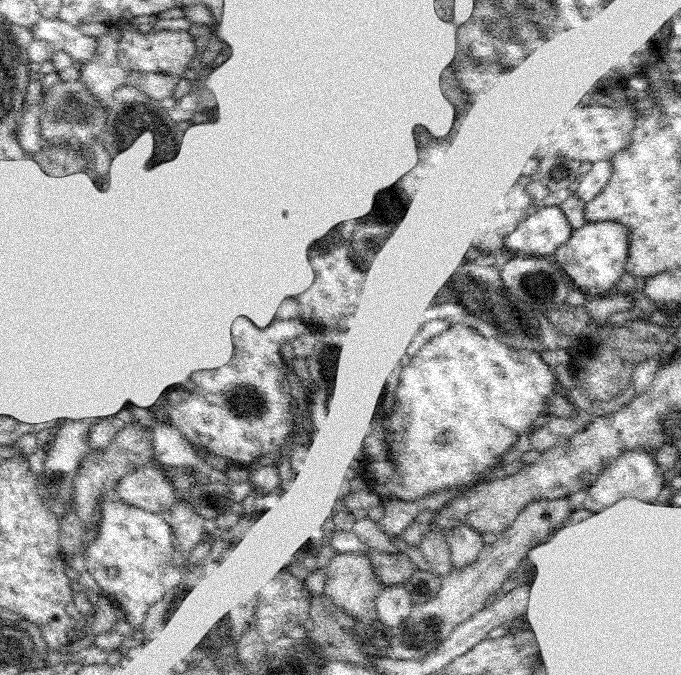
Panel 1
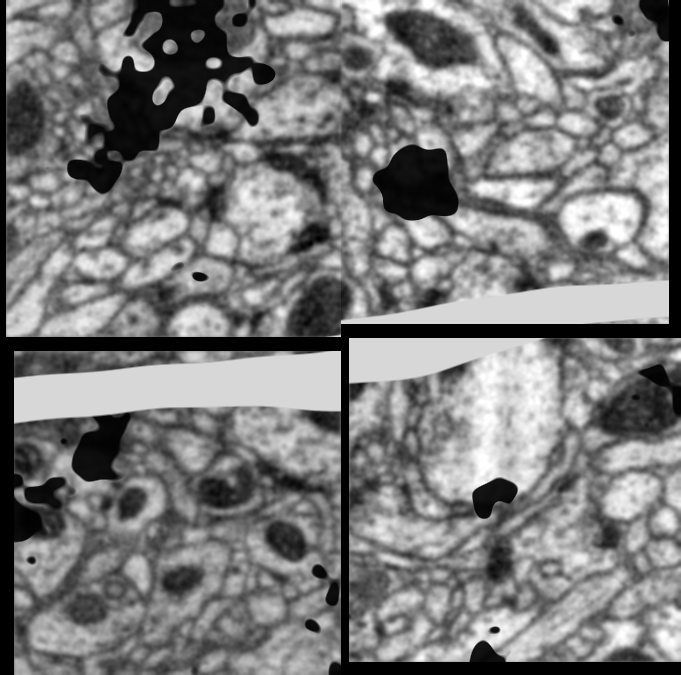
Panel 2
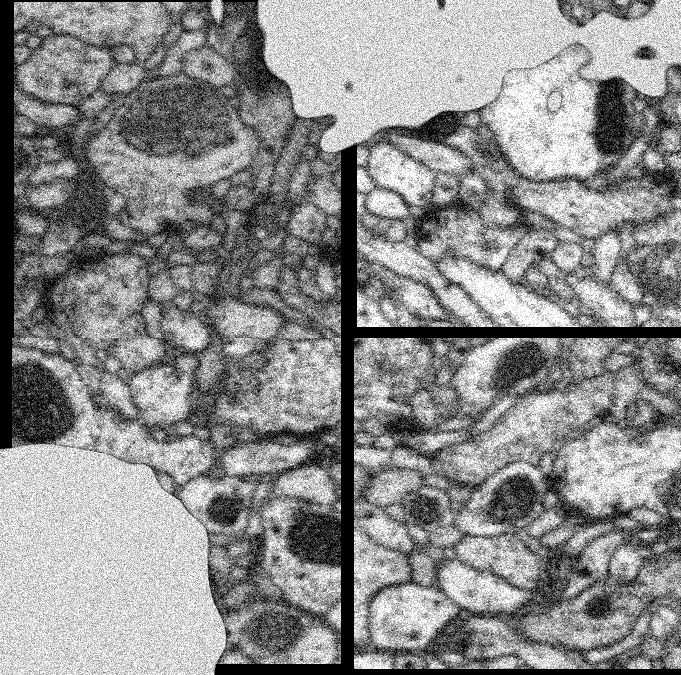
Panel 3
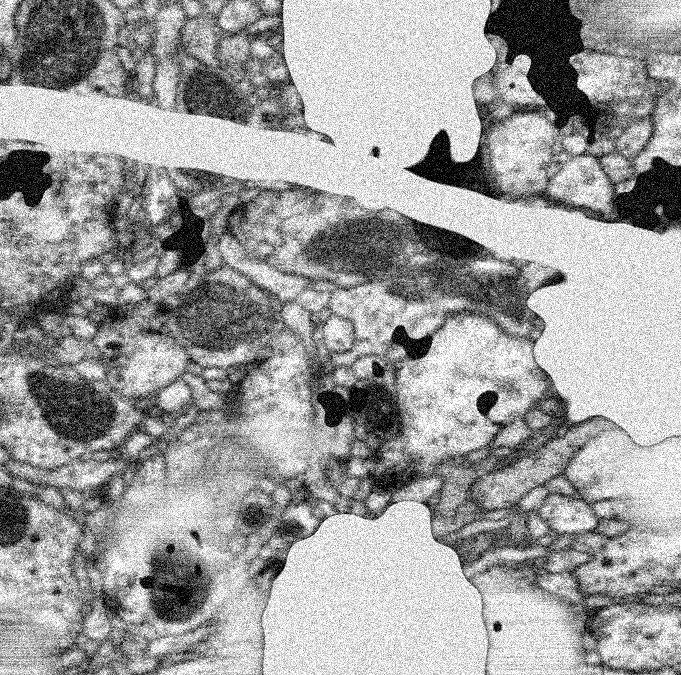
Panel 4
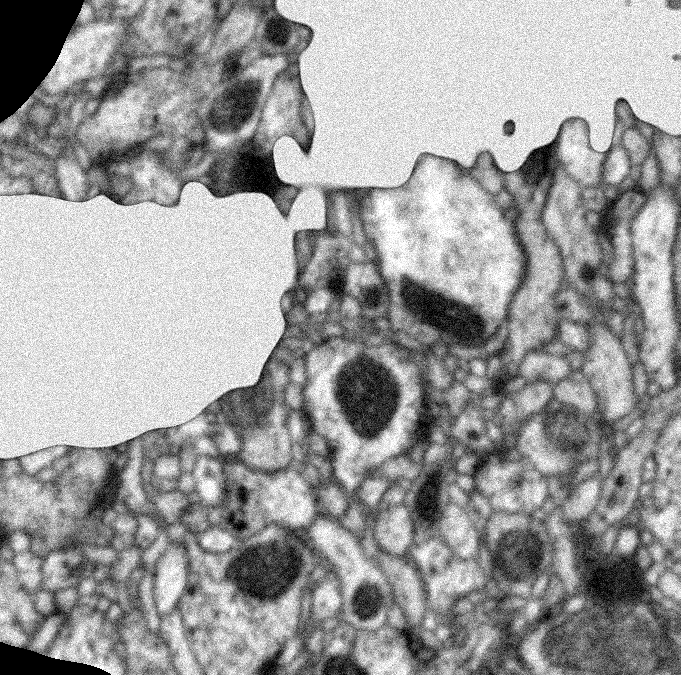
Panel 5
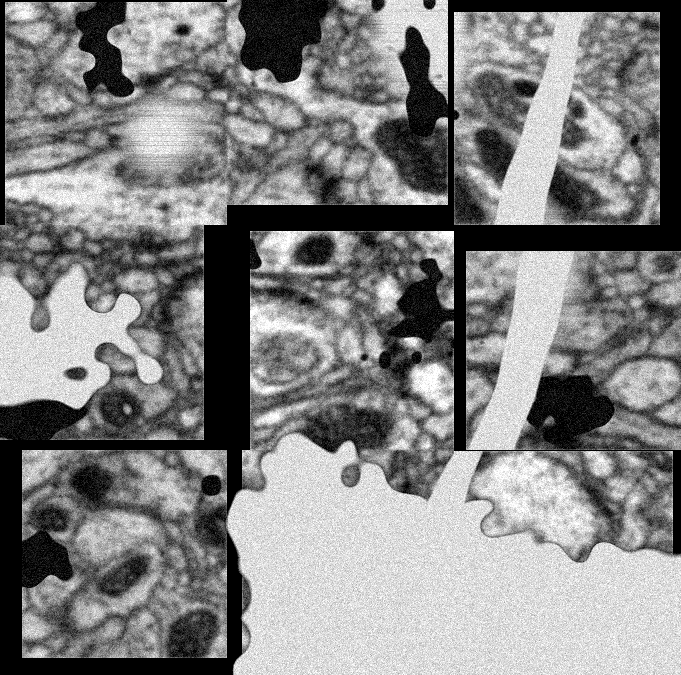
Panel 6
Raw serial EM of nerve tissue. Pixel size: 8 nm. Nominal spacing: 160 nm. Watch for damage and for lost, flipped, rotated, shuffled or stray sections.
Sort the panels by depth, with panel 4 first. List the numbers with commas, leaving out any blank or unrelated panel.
4, 1, 5, 3, 2, 6

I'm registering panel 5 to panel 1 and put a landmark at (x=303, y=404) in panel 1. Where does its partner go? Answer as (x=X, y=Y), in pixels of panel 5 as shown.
(x=394, y=344)

